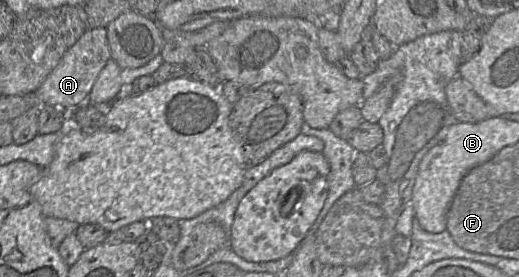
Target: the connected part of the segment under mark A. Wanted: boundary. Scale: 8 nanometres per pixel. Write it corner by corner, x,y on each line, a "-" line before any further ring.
106,28
87,29
79,40
64,53
57,66
34,92
36,105
58,107
67,113
83,105
87,102
99,73
110,58

